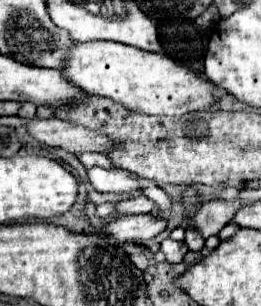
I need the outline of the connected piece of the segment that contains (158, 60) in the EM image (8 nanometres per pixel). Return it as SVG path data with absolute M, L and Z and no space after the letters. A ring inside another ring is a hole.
M79 42L71 48L71 56L63 68L69 82L91 96L111 98L133 112L153 116L183 116L195 110L219 110L217 90L213 82L201 78L193 70L177 64L167 54L143 52L139 48L117 42Z

